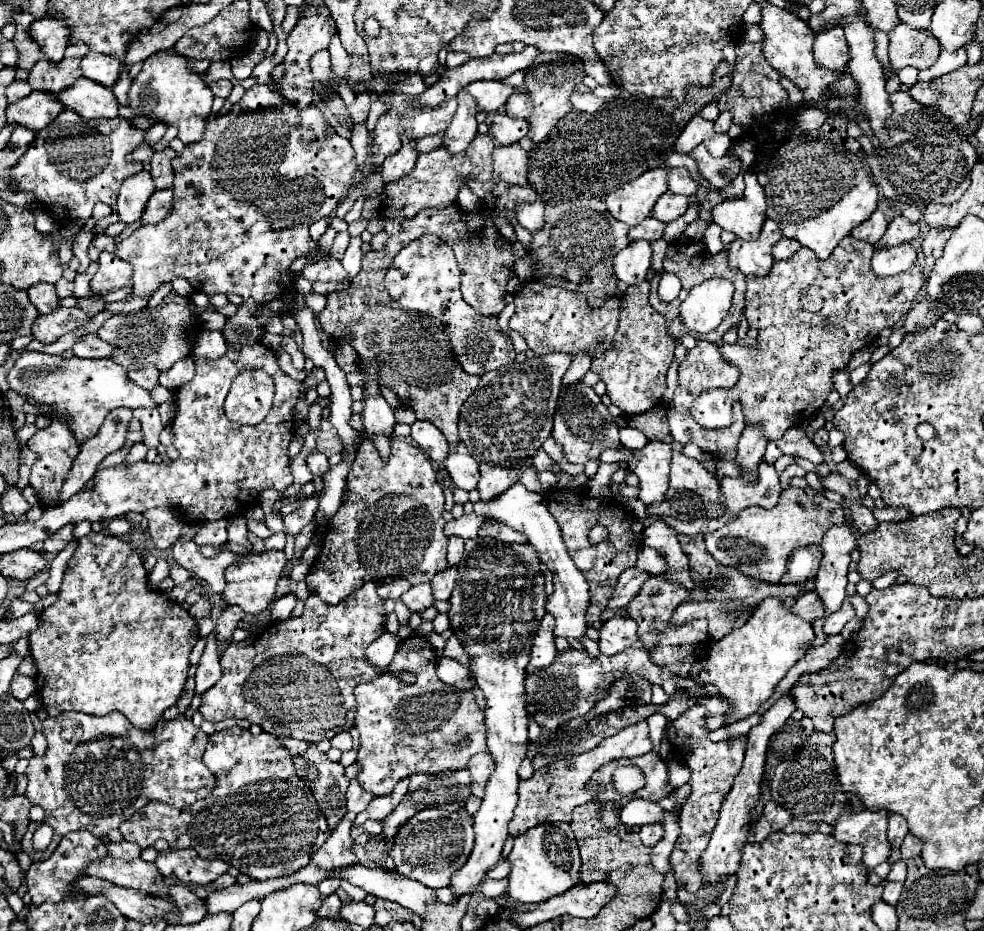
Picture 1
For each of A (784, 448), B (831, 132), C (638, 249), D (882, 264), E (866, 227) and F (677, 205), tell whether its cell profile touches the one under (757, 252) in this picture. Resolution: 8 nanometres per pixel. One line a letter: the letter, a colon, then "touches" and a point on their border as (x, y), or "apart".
A: apart
B: touches (777, 225)
C: apart
D: apart
E: apart
F: apart

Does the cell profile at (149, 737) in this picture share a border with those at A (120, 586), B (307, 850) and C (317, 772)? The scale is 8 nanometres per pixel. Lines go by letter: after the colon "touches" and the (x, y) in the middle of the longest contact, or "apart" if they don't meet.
A: touches (106, 714)
B: touches (184, 806)
C: apart

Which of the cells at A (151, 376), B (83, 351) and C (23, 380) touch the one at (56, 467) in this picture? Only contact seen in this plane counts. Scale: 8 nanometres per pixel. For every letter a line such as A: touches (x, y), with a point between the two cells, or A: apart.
A: apart
B: apart
C: touches (72, 433)

